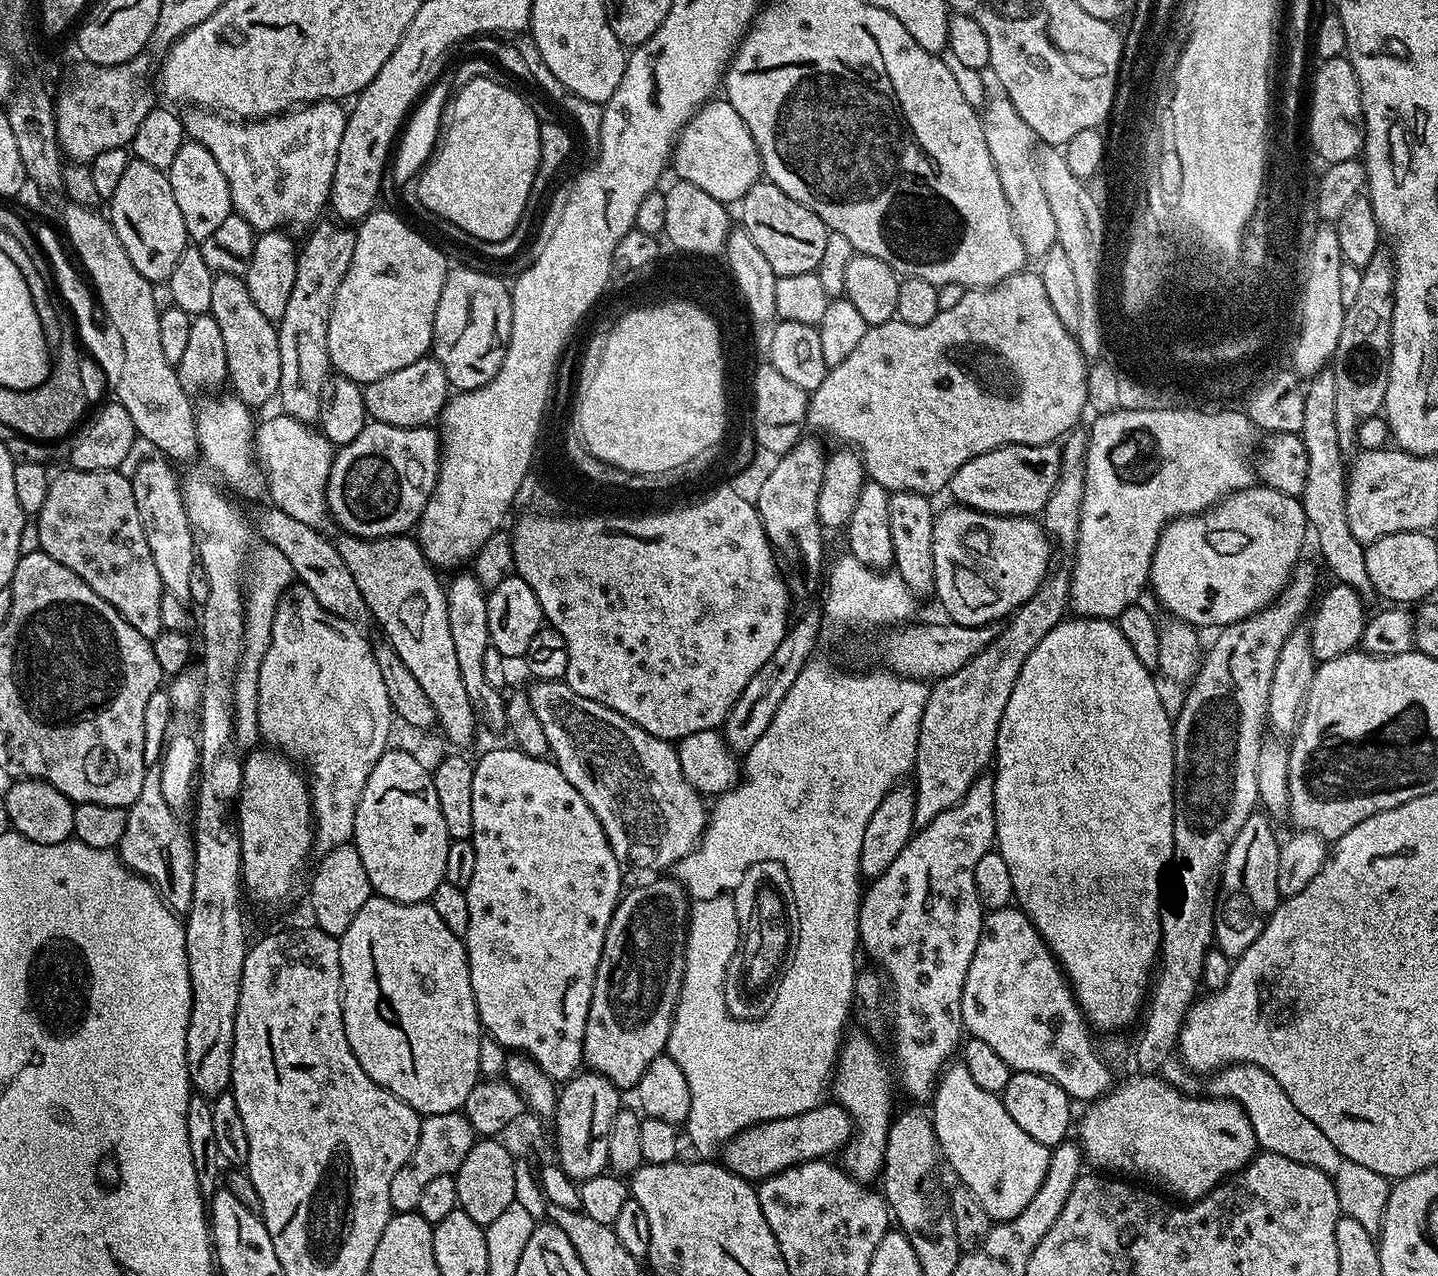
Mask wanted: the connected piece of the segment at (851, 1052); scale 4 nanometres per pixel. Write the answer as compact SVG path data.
M849 1035L845 1039L840 1059L836 1061L830 1081L830 1092L835 1103L841 1104L852 1116L854 1131L851 1140L842 1149L843 1167L858 1181L872 1182L884 1170L884 1155L887 1152L888 1131L894 1117L892 1110L892 1076L868 1036Z

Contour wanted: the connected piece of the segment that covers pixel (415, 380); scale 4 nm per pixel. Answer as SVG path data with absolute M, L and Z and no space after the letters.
M431 355L424 356L402 370L394 370L374 382L363 385L364 405L369 417L377 424L403 428L427 428L439 417L450 399L446 370Z

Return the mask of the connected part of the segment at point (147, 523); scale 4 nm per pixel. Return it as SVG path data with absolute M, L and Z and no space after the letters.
M164 458L144 460L135 474L130 478L134 490L134 506L138 506L138 518L142 518L142 534L146 534L146 546L150 546L150 555L154 557L154 567L158 570L158 578L162 578L165 592L174 594L179 600L190 601L190 573L198 566L196 539L192 537L192 527L186 514L182 480L172 468L173 465Z

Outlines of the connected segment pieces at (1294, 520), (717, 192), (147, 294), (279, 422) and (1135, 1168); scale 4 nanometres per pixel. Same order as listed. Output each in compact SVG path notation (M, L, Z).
M1267 486L1241 488L1239 492L1231 492L1207 512L1181 516L1164 526L1152 555L1148 575L1150 592L1160 599L1169 617L1185 620L1200 630L1219 630L1226 624L1244 620L1267 608L1287 586L1292 569L1301 559L1304 531L1307 533L1309 528L1307 516L1297 497L1282 494Z
M727 98L709 100L688 119L676 138L670 168L677 172L679 179L698 186L698 190L706 190L710 198L725 206L743 200L750 186L762 176L758 146L754 146L754 138L746 122L742 122L742 114L730 106Z
M68 202L64 206L63 231L67 243L94 289L99 311L102 316L104 311L108 319L110 342L114 350L118 350L118 362L108 378L111 395L130 414L137 437L150 442L161 457L172 462L195 461L200 450L196 433L196 408L193 397L182 390L175 367L162 351L158 334L161 309L154 306L153 281L142 278L142 274L134 270L134 262L130 262L107 215L99 216L99 211L81 204Z
M287 414L260 420L256 426L256 458L266 481L266 496L290 518L306 522L314 530L327 533L333 527L328 512L328 475L334 455L334 445L319 427L304 424Z
M1132 1074L1125 1084L1117 1083L1107 1095L1091 1101L1080 1120L1080 1151L1083 1159L1101 1173L1131 1178L1176 1202L1201 1200L1217 1184L1242 1171L1257 1155L1254 1126L1250 1126L1246 1110L1233 1100L1187 1096L1160 1078L1156 1074Z

